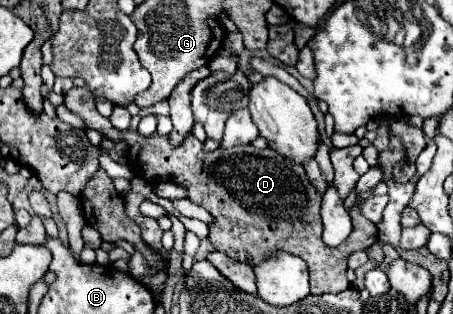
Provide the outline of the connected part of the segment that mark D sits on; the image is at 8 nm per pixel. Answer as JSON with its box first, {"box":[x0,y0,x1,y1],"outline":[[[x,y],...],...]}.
{"box":[64,88,378,294],"outline":[[[70,88],[64,94],[64,106],[82,116],[92,130],[102,130],[110,140],[124,140],[130,146],[134,170],[148,182],[174,180],[188,188],[188,198],[194,204],[204,206],[216,220],[210,226],[210,242],[216,250],[228,254],[238,262],[246,262],[256,266],[264,256],[276,250],[284,250],[296,254],[306,260],[310,276],[310,292],[326,294],[326,292],[342,292],[350,288],[346,278],[348,256],[356,250],[366,250],[374,242],[378,242],[376,224],[366,220],[358,208],[350,212],[352,216],[352,232],[344,244],[336,248],[328,248],[322,242],[322,220],[320,220],[320,204],[322,194],[314,190],[308,182],[302,166],[294,164],[290,158],[280,156],[272,148],[258,150],[252,144],[234,146],[234,148],[218,148],[214,152],[204,152],[202,142],[196,136],[188,136],[180,146],[172,146],[166,136],[158,132],[150,138],[140,136],[138,132],[120,132],[116,130],[108,118],[104,118],[94,106],[94,94],[84,88]]]}

